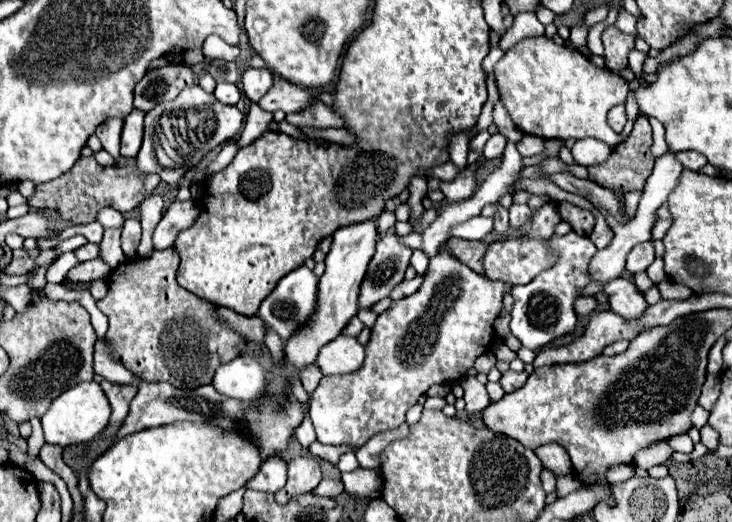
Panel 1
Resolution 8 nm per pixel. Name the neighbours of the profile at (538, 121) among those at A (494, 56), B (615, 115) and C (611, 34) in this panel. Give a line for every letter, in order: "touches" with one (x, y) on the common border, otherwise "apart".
A: touches (497, 62)
B: touches (607, 119)
C: touches (612, 71)

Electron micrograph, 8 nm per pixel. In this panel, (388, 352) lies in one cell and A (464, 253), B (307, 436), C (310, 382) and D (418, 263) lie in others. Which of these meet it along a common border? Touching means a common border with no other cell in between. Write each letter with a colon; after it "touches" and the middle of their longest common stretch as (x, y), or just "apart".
A: touches (460, 262)
B: touches (313, 425)
C: touches (317, 385)
D: touches (427, 267)

